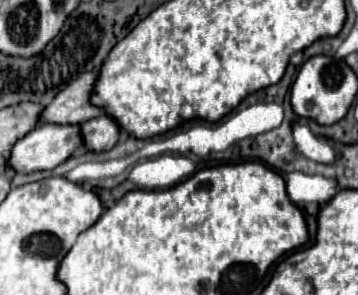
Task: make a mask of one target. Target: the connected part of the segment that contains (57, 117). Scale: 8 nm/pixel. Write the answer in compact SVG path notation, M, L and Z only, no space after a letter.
M98 68L78 76L64 92L60 92L42 112L42 122L54 124L82 124L86 120L98 118L104 114L102 108L90 102L94 94L94 82L98 78Z

